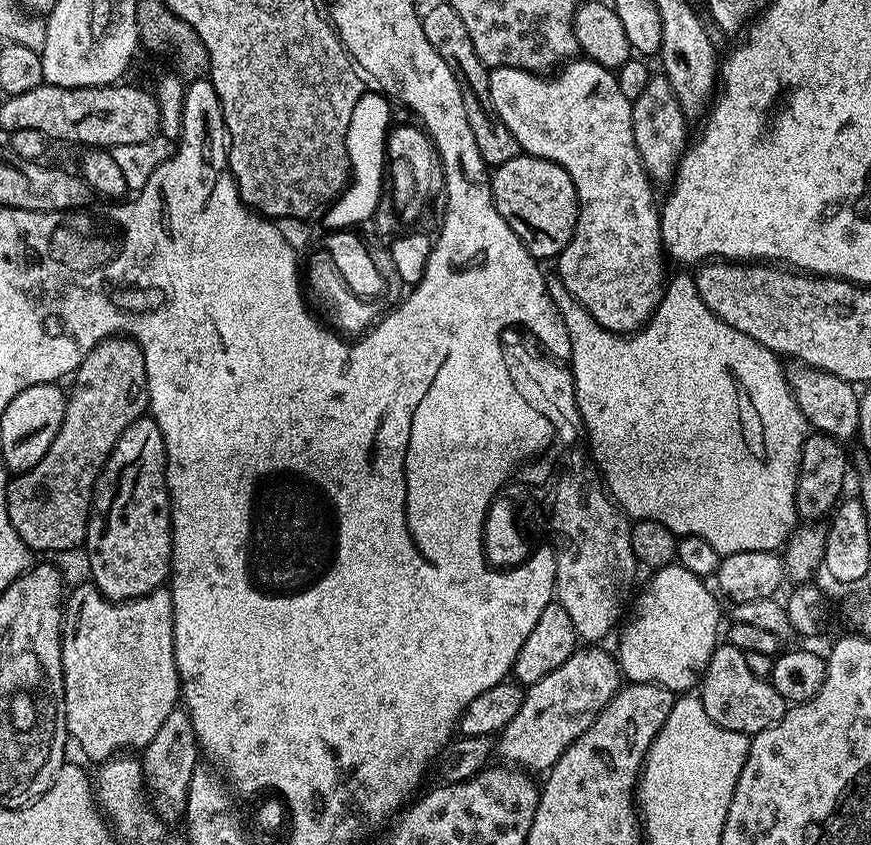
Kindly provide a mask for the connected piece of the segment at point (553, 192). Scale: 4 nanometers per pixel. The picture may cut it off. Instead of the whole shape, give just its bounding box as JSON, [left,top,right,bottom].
[490,154,578,262]

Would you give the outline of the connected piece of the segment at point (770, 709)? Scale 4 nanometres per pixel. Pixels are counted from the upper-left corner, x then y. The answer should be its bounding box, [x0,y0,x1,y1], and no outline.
[698,642,786,737]

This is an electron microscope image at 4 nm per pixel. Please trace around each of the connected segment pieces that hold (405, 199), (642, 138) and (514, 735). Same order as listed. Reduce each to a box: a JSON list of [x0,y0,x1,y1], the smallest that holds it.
[[374,127,434,234],[632,74,689,185],[498,646,622,773]]

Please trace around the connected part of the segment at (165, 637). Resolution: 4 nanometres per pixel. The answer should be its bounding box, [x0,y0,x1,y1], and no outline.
[60,582,182,762]

